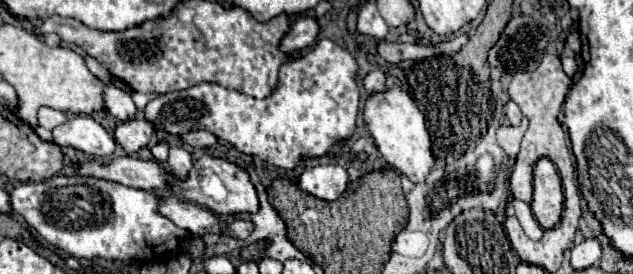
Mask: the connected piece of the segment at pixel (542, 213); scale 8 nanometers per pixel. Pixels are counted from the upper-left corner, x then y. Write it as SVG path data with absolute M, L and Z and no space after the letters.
M540 158L534 166L534 196L532 214L542 228L552 228L558 224L562 214L562 184L556 166L548 158Z

